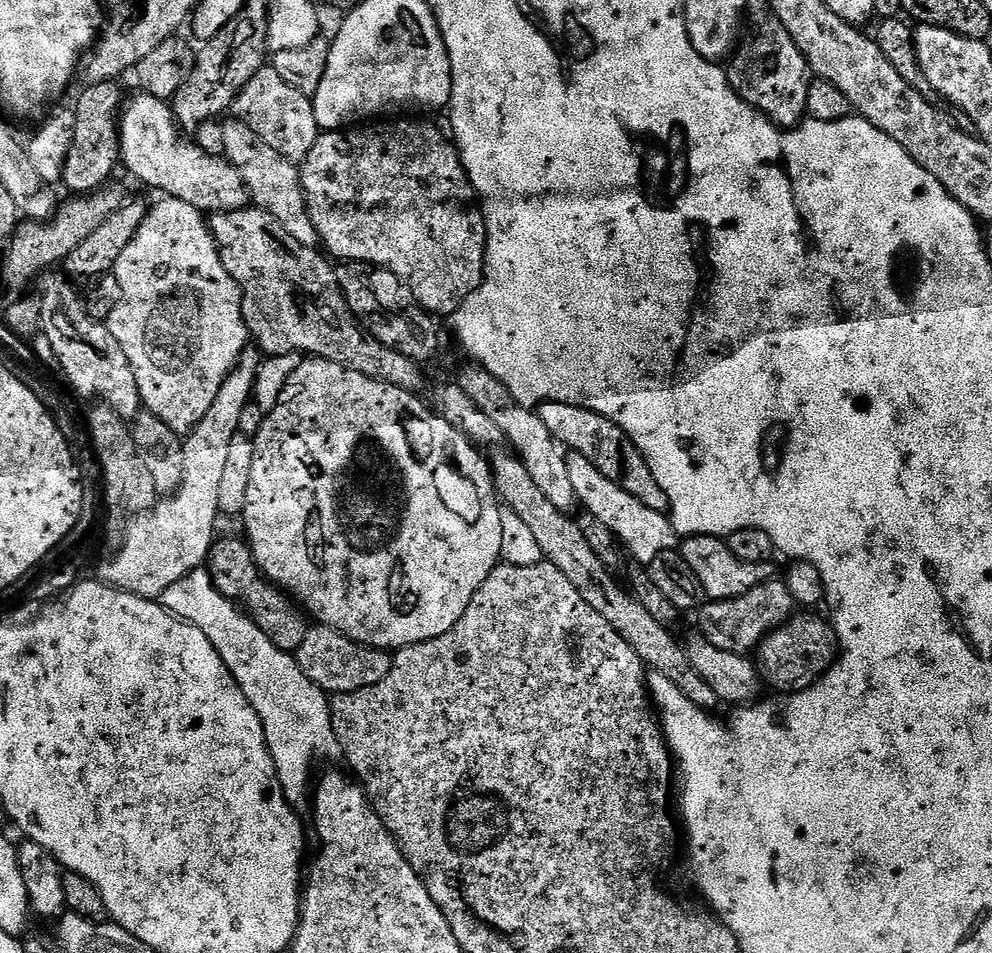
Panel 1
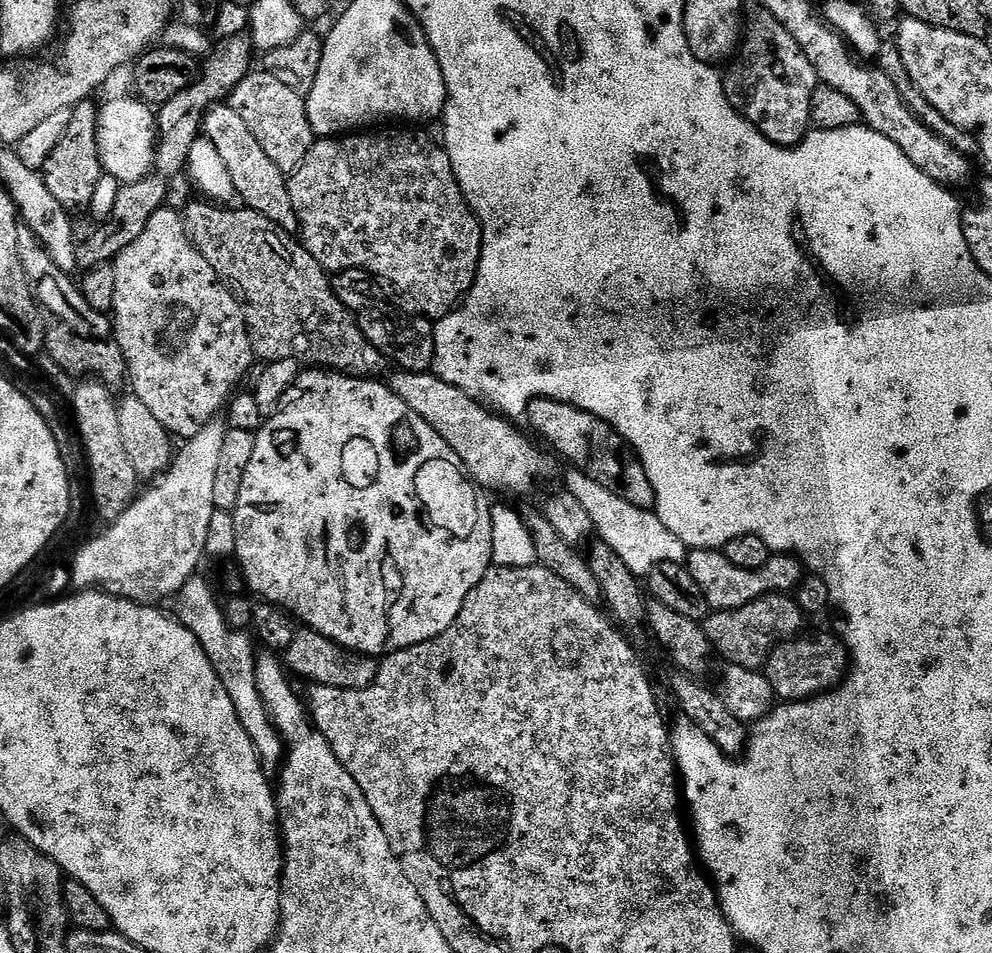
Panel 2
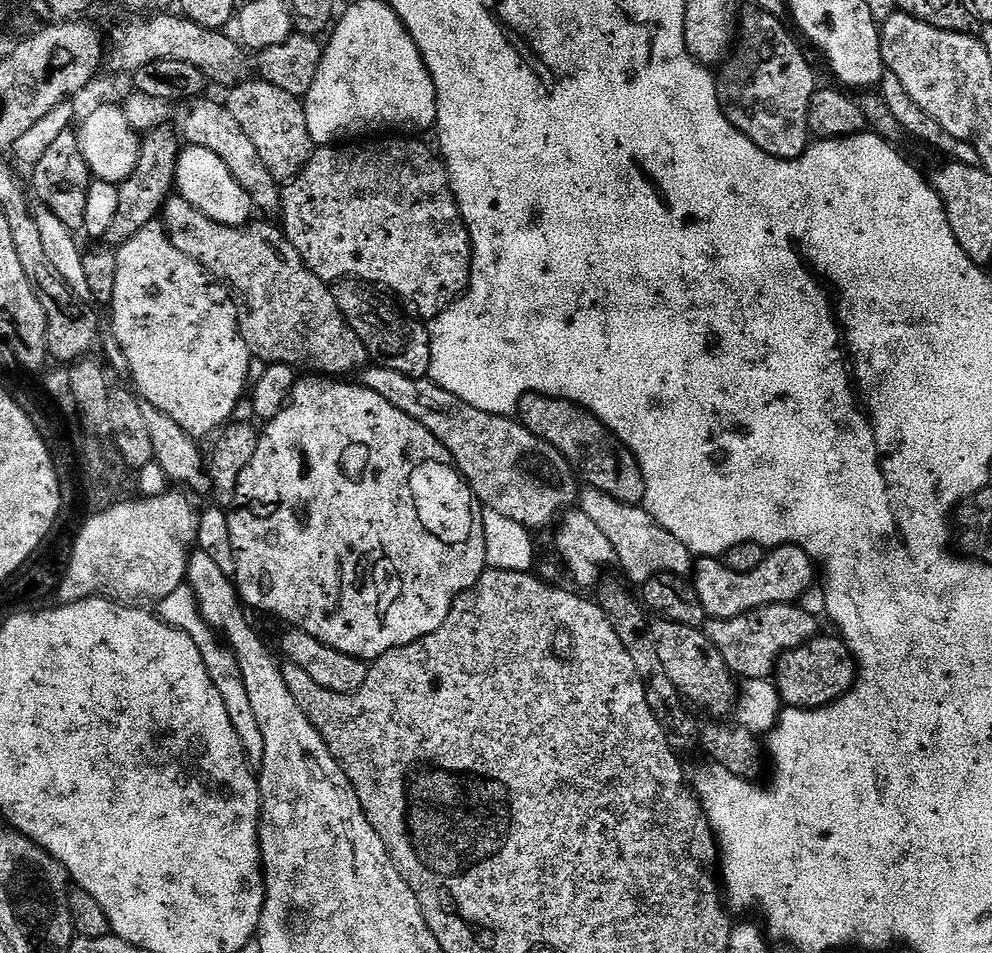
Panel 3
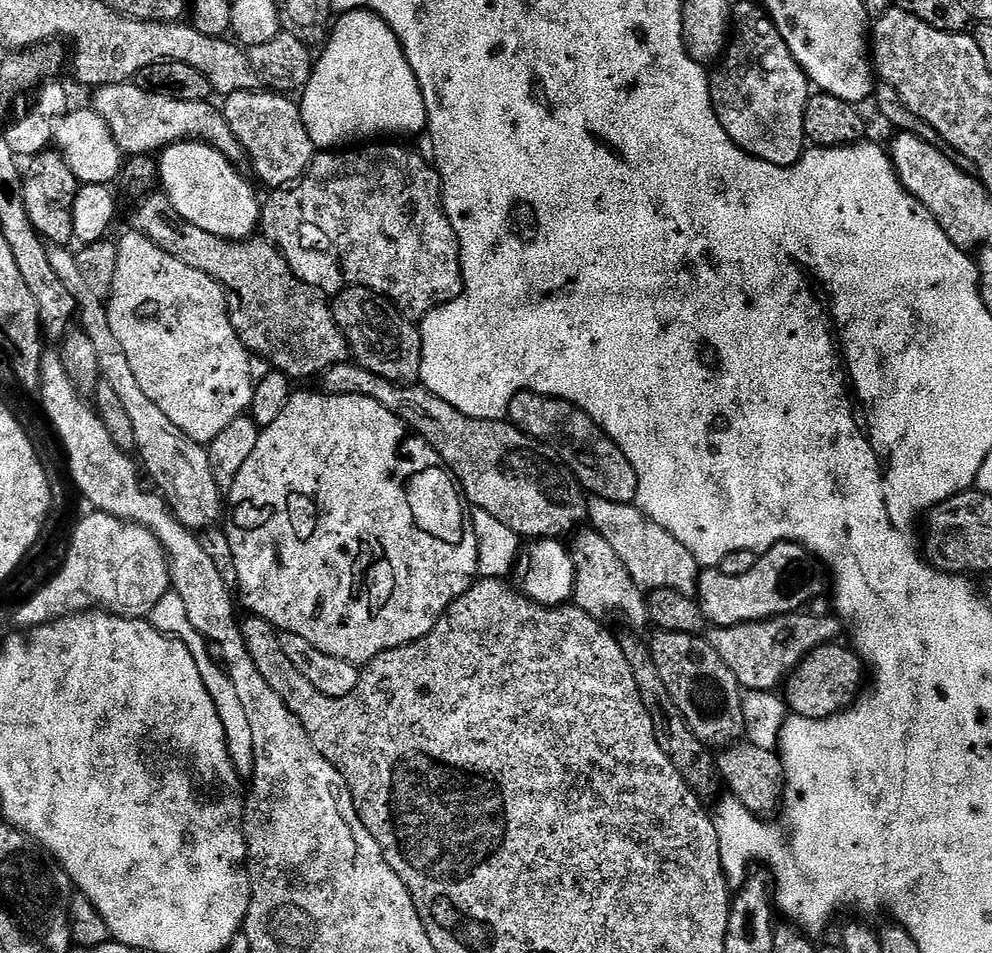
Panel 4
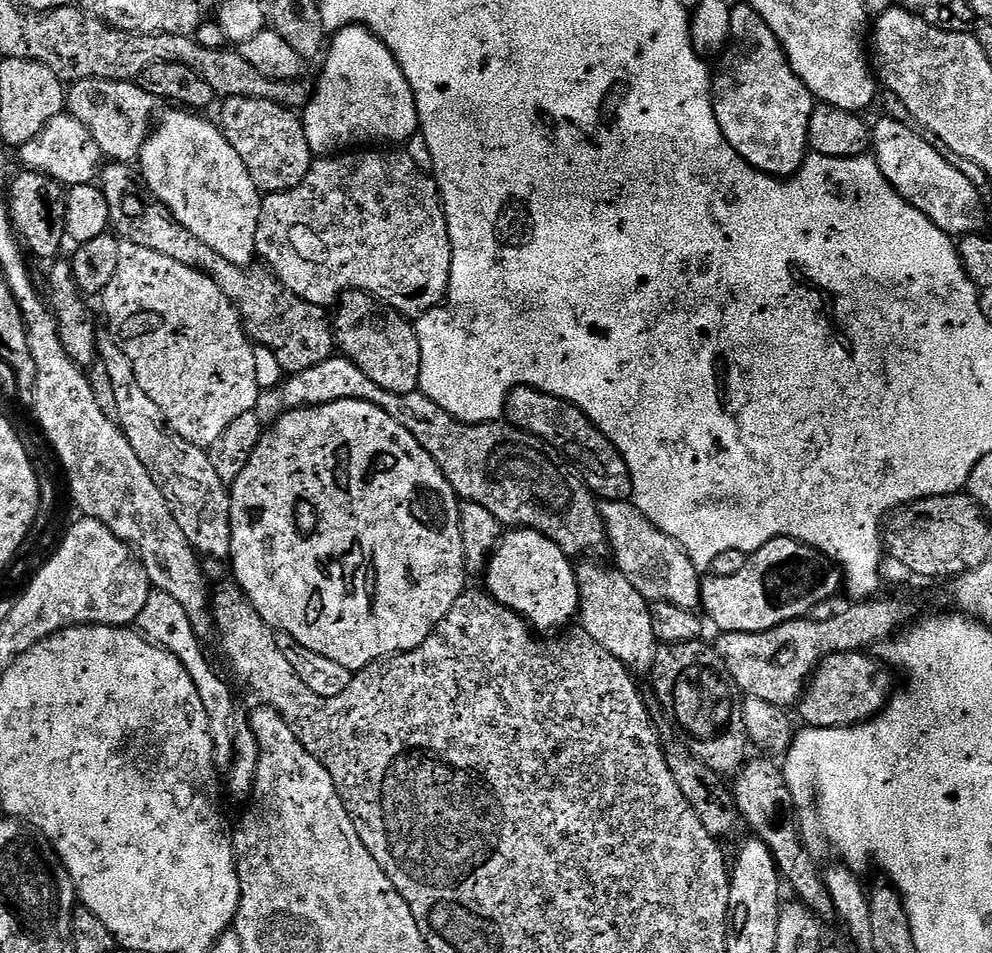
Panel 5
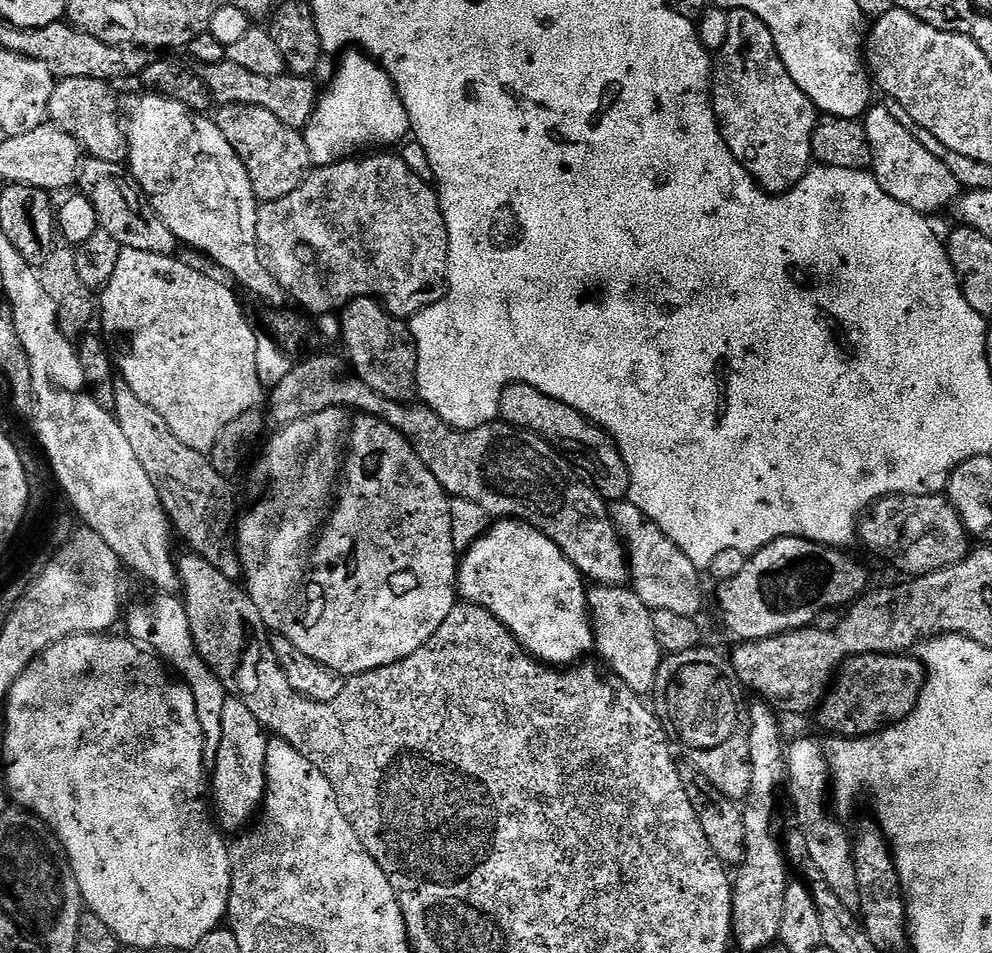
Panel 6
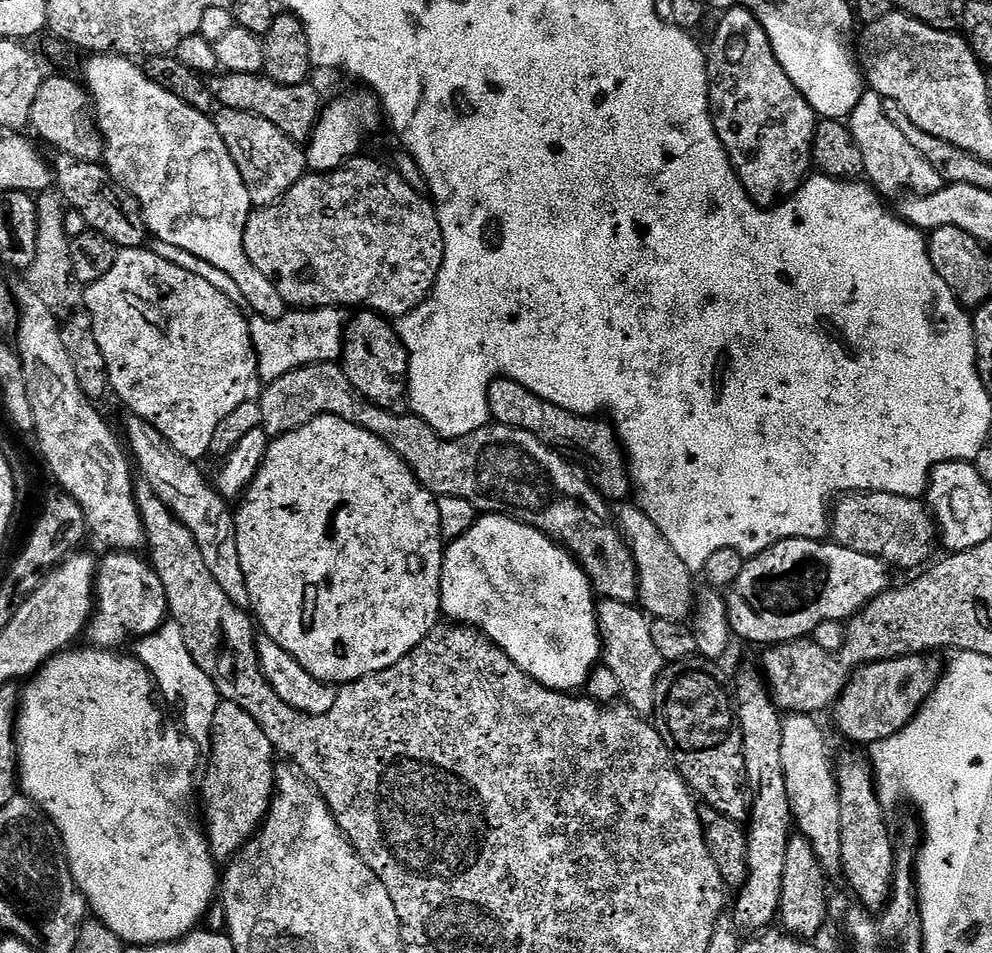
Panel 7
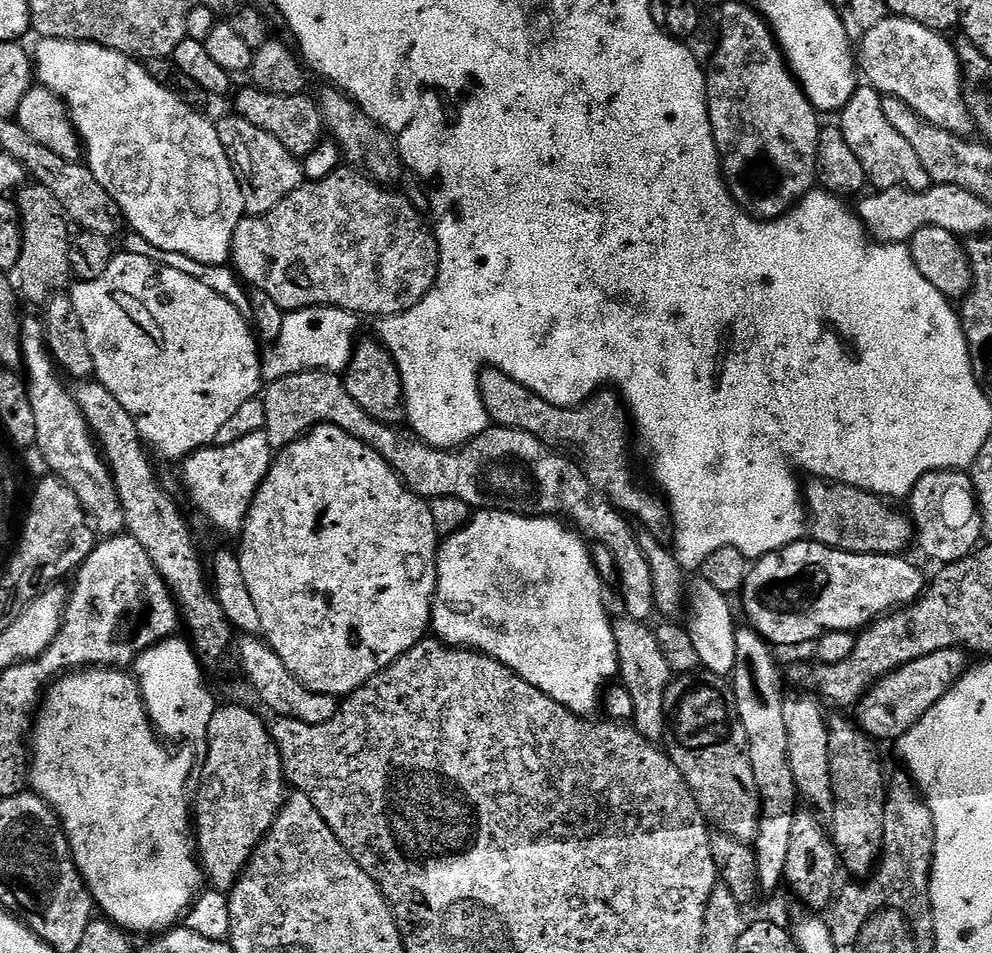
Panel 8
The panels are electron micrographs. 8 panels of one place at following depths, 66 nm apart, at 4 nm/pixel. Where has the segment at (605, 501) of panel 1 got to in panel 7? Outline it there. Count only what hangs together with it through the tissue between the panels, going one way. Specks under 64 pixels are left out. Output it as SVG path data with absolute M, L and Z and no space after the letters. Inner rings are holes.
M620 502L614 508L614 524L624 535L624 541L634 554L634 562L638 566L640 586L638 589L638 604L652 620L669 620L684 622L694 611L694 591L692 580L694 573L674 554L670 542L662 538L662 530L650 522L644 509L632 502Z

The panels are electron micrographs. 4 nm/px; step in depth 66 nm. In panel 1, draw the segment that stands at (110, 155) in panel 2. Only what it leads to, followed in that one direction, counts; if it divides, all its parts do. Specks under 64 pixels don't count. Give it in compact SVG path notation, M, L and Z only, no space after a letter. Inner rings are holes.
M136 94L131 100L132 97L120 118L120 158L134 179L157 188L165 197L190 202L190 206L205 214L249 207L248 191L235 166L223 155L210 153L185 138L169 101L143 94Z

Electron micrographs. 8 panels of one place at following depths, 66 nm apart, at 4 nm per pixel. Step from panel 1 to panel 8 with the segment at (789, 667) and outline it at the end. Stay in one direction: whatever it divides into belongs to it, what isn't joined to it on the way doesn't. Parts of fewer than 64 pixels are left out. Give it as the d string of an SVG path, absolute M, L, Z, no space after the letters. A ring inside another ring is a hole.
M947 648L926 658L906 662L898 670L886 674L861 698L854 709L854 719L867 736L877 742L899 742L934 705L943 698L952 685L964 676L970 667L970 656L963 648Z

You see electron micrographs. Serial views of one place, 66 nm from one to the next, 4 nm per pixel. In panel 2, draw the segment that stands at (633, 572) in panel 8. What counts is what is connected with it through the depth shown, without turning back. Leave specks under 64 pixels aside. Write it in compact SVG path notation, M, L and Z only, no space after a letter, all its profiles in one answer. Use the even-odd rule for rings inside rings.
M403 370L393 373L390 379L392 393L398 394L400 400L404 400L419 416L426 418L434 430L438 430L440 437L456 451L460 463L481 489L493 488L508 496L524 496L531 490L532 484L546 479L555 470L557 461L543 447L540 449L527 431L519 432L511 419L489 410L477 397L467 396L458 390L458 386L442 382L442 378L435 374Z

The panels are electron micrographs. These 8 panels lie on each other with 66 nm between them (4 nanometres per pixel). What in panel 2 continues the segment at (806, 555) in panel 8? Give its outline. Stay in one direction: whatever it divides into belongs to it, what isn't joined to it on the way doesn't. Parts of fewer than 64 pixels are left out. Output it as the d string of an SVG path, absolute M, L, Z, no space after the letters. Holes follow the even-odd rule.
M715 548L691 549L686 556L686 567L694 582L702 586L702 594L706 594L709 609L718 612L746 606L770 592L795 593L806 576L805 565L791 554L774 554L766 566L758 566L758 570L742 570L742 566L734 566L734 562L724 557L723 551Z

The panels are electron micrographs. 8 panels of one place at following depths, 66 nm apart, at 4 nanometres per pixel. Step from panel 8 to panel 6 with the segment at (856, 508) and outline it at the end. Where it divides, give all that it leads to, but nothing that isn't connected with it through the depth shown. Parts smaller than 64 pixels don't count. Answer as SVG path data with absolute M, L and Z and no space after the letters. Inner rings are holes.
M947 495L934 496L886 496L877 500L858 521L858 540L864 543L876 556L889 560L894 567L908 578L925 576L957 564L967 558L970 551L970 537L960 521L956 507L948 502Z

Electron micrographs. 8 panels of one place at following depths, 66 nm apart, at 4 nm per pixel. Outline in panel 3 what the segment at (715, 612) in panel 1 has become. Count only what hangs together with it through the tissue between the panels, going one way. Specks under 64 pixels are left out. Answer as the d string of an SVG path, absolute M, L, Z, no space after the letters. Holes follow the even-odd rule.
M799 603L767 604L746 614L738 614L736 618L709 619L702 631L710 638L710 642L714 642L714 646L718 646L718 654L726 658L726 666L733 676L741 681L767 680L775 673L776 663L782 654L816 637L816 624L817 617L806 614Z

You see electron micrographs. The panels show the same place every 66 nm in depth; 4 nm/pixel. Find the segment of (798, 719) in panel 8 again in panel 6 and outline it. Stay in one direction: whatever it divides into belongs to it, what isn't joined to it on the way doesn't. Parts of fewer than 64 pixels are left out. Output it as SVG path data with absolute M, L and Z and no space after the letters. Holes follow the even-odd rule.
M796 740L786 748L786 792L792 799L792 808L796 811L795 827L804 833L806 850L814 858L814 866L826 878L830 890L838 894L842 906L856 910L860 906L858 896L858 872L854 870L853 837L828 809L830 804L830 769L825 749L816 740Z

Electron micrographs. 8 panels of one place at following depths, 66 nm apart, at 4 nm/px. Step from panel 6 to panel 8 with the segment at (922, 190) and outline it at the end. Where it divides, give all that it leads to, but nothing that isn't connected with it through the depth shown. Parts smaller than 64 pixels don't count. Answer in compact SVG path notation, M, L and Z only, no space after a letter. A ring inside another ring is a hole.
M871 86L857 87L855 94L846 102L846 106L838 113L838 126L850 145L850 150L858 154L858 162L862 162L862 170L866 170L868 184L873 189L908 188L911 192L921 192L933 186L932 180L926 174L922 162L918 162L918 154L890 126L886 114L882 114L881 93Z

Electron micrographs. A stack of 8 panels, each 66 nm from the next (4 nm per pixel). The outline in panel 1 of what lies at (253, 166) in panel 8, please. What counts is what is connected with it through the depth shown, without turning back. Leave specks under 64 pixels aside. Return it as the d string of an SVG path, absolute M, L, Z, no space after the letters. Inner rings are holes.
M265 66L246 82L246 86L238 94L232 104L231 115L237 120L246 122L266 146L278 150L282 158L293 162L302 162L314 150L314 142L320 137L322 129L314 118L312 97L302 94L302 90L294 90L271 66Z

